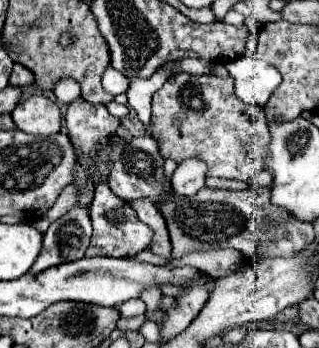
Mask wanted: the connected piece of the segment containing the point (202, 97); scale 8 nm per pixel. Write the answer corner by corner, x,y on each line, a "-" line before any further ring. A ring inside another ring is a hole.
172,75
152,97
152,123
152,135
158,139
164,159
172,157
176,163
180,163
188,157
202,157
202,161
208,163
208,175
238,181
250,181
258,171
264,169
262,155
270,145
270,131
266,125
264,110
261,107
242,105
242,101
234,95
234,79
230,75

